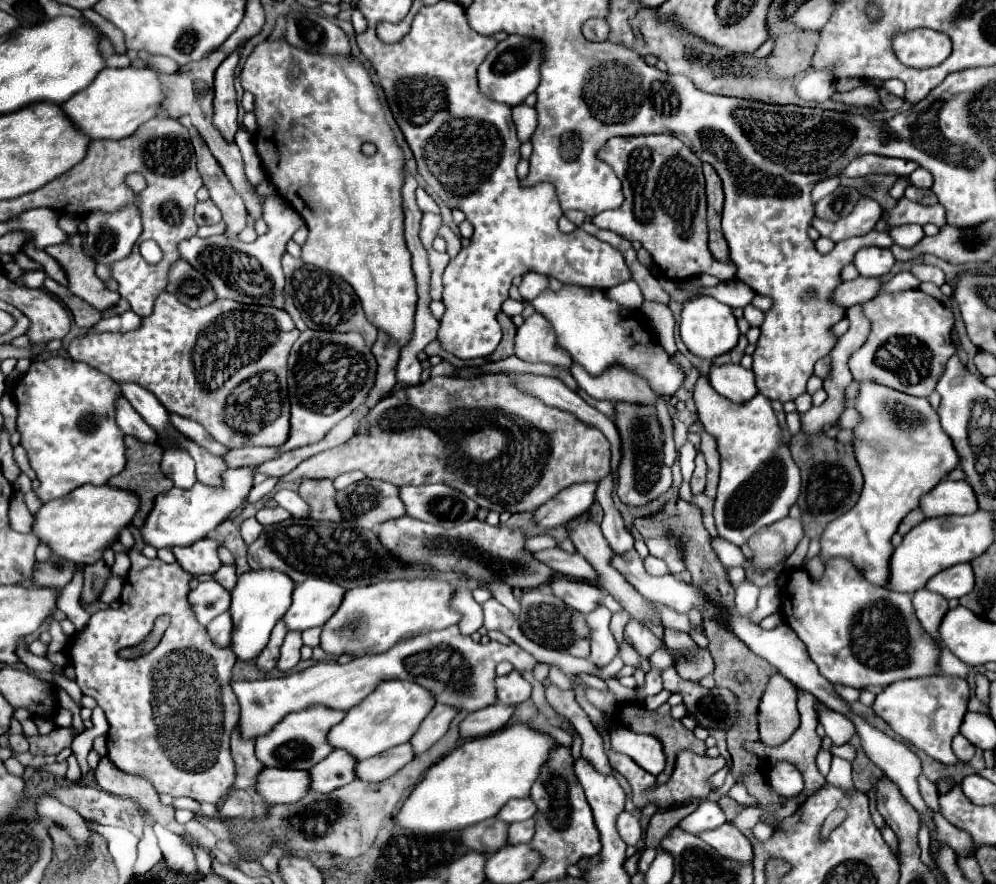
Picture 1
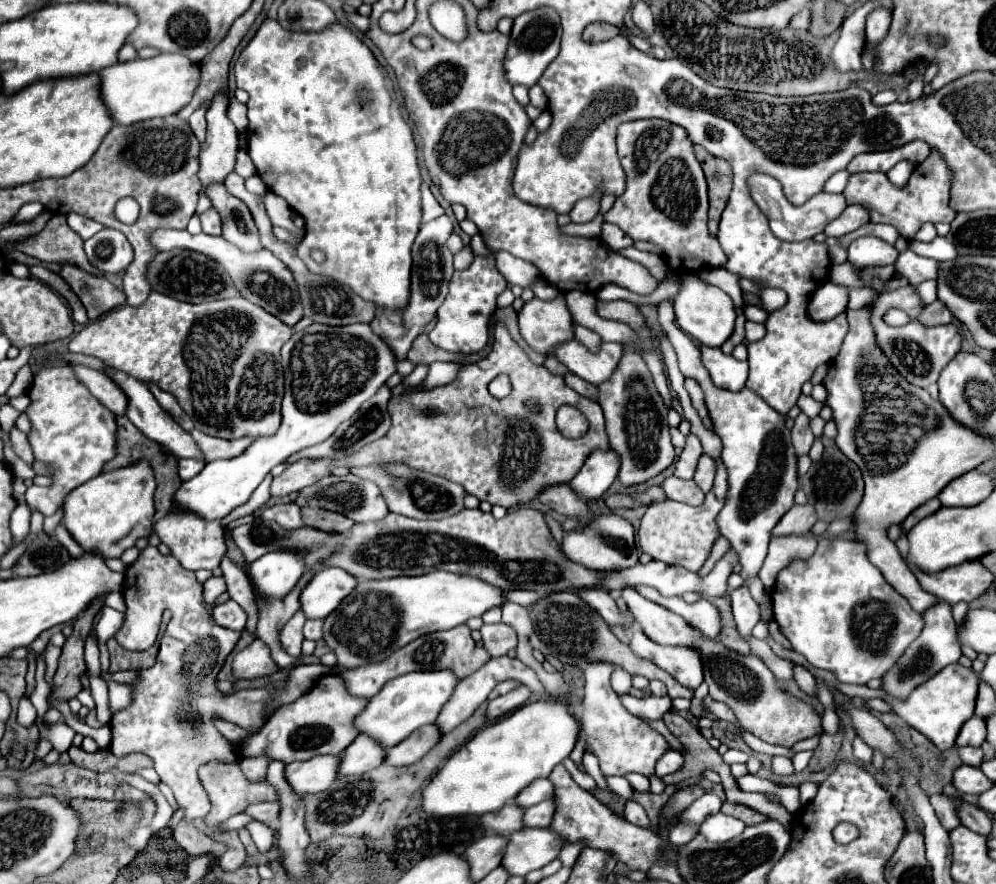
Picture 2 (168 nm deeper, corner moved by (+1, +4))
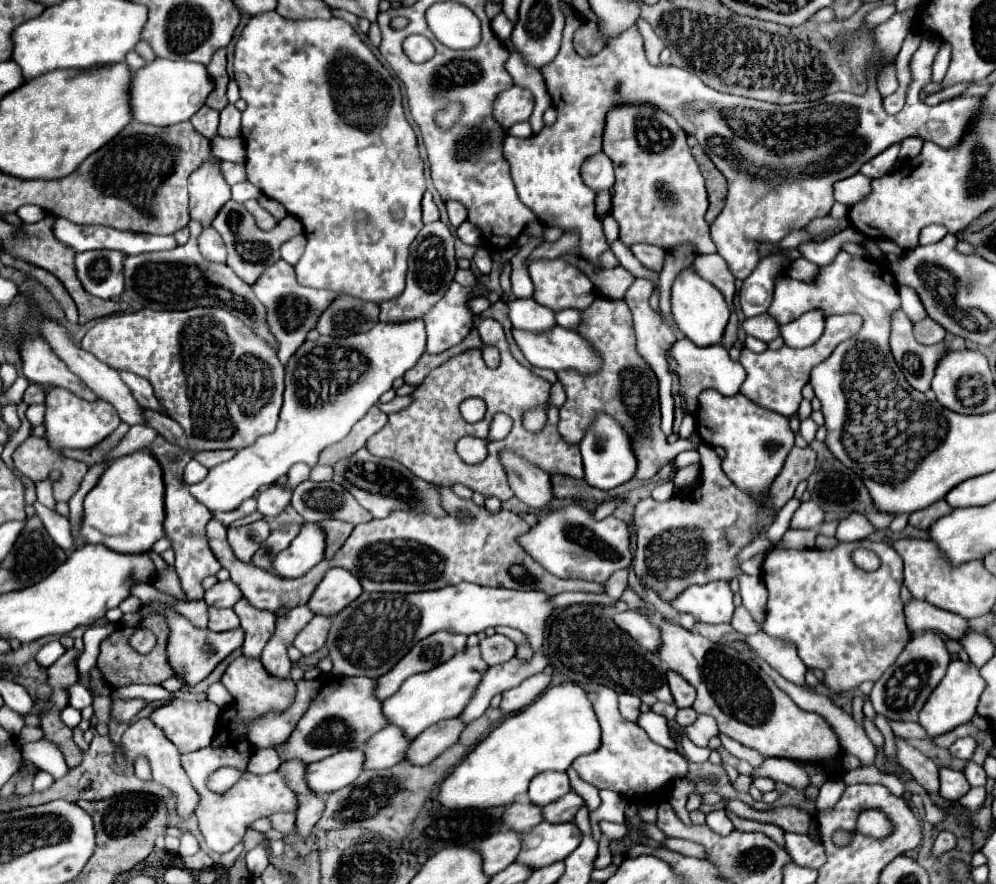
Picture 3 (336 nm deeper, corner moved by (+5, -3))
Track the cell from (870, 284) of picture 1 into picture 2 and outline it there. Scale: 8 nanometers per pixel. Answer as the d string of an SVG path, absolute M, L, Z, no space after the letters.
M827 281L819 287L819 291L815 291L811 295L809 305L807 305L807 315L809 315L809 319L823 323L823 321L833 319L839 313L843 313L847 307L847 301L849 301L847 289L843 285Z

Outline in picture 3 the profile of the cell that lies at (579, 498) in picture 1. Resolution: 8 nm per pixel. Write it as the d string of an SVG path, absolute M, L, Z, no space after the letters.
M599 416L595 424L587 430L585 438L579 444L581 456L583 456L583 468L585 468L585 482L599 490L611 490L635 474L635 456L631 452L631 442L627 440L627 434L611 420L611 416Z

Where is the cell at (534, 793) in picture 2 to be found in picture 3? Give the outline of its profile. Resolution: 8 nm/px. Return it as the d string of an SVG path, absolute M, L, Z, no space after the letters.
M543 772L535 776L535 780L531 780L527 798L535 806L545 806L545 804L551 804L553 800L559 800L569 790L571 790L571 784L565 772Z

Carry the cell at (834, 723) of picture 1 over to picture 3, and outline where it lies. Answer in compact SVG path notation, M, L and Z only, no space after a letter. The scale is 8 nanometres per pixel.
M757 632L743 640L759 658L769 662L771 668L775 668L783 678L787 678L797 686L805 684L807 666L799 660L793 644L785 644L785 640L775 640L765 632Z

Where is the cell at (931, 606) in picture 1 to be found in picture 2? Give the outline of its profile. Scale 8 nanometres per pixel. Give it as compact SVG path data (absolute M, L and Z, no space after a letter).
M939 601L935 607L925 611L923 621L925 621L925 627L923 627L921 635L909 645L909 649L903 653L903 657L881 679L883 681L881 689L887 691L889 697L893 697L893 699L905 701L915 687L929 681L943 667L959 661L959 657L961 657L961 645L957 639L957 625L951 617L951 605L949 603Z

